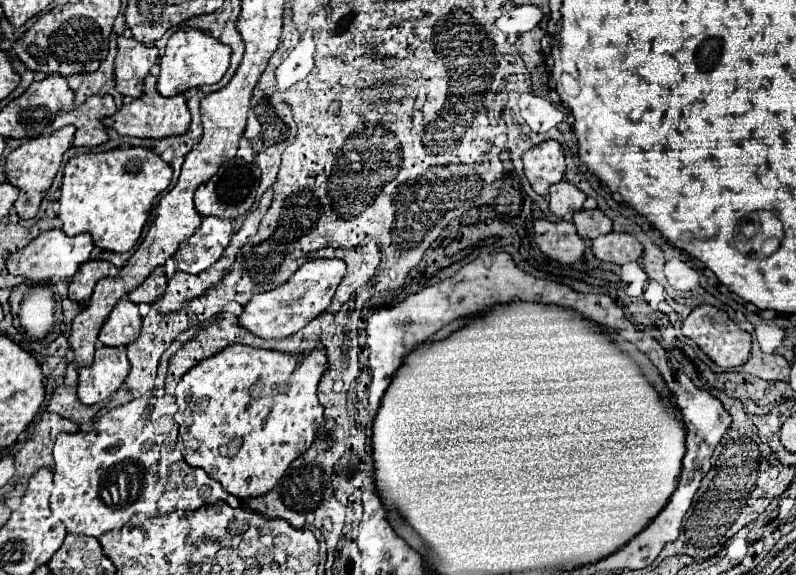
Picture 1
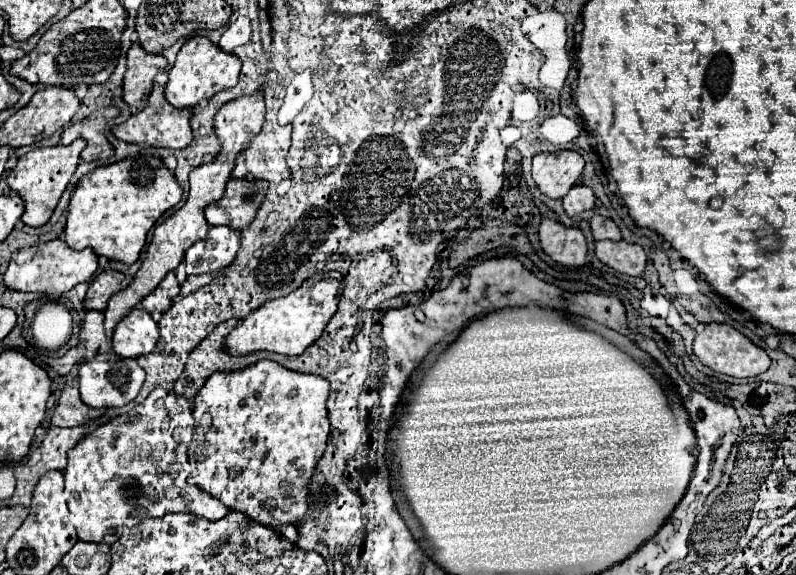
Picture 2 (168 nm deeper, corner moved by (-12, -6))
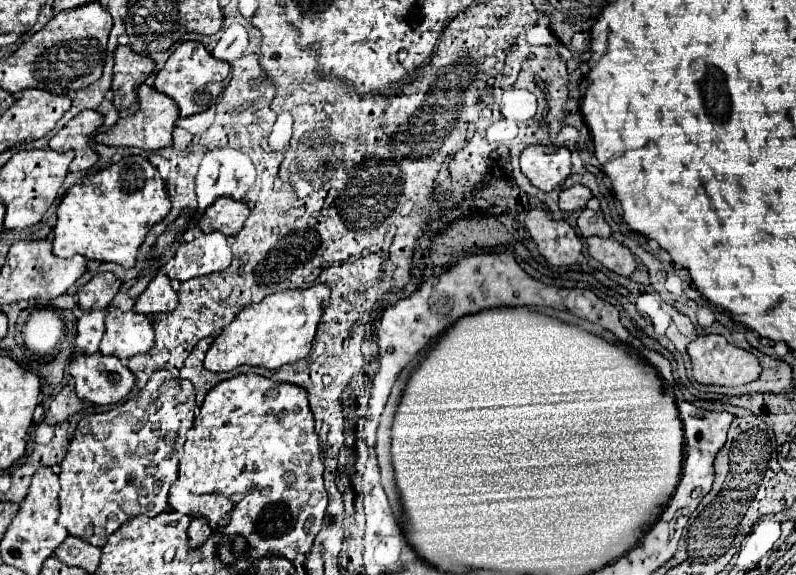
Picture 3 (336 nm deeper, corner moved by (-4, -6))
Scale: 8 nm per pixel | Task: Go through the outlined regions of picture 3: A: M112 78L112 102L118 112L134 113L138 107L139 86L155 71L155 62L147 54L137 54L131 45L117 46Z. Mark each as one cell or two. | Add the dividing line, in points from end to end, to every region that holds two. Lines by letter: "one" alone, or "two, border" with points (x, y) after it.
A: one

